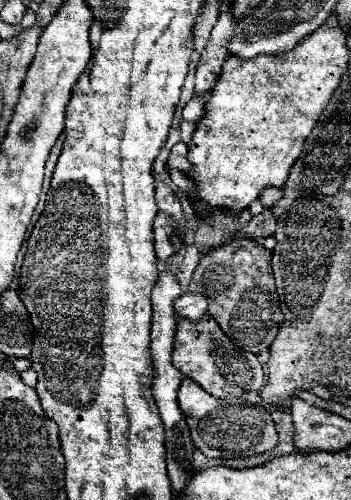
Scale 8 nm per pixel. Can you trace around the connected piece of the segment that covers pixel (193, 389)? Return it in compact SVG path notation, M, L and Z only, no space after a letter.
M184 377L182 385L178 387L178 405L190 427L192 443L206 457L222 457L222 459L252 457L274 449L278 443L272 417L268 409L264 409L262 405L250 405L244 399L232 399L232 397L216 399L188 377Z

